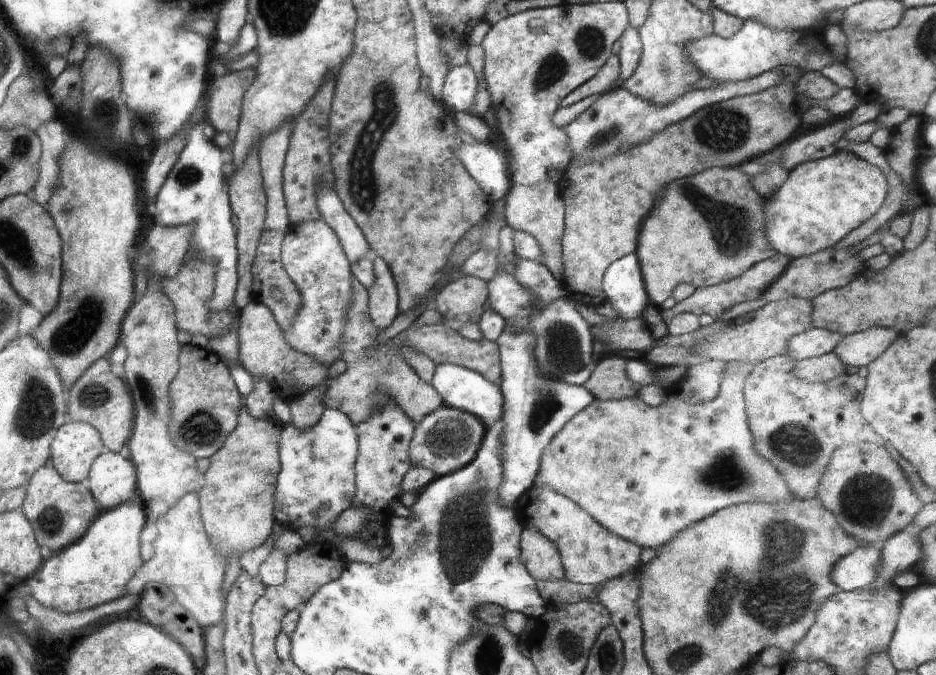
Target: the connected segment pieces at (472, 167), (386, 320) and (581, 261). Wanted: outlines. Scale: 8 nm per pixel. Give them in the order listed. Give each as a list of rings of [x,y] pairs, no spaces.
[[[460,142],[454,146],[454,156],[492,200],[504,199],[512,189],[504,156],[489,142]]]
[[[373,256],[372,261],[376,272],[376,282],[374,282],[374,288],[367,290],[368,302],[365,304],[365,310],[372,324],[384,330],[399,314],[397,286],[388,264],[378,256]]]
[[[798,66],[780,68],[786,70],[786,76],[778,86],[756,94],[732,97],[718,104],[710,104],[680,122],[670,124],[650,142],[630,148],[628,152],[618,152],[582,168],[573,164],[567,166],[564,178],[556,183],[558,196],[564,202],[566,216],[562,238],[562,266],[565,266],[565,272],[562,272],[562,276],[566,276],[564,287],[567,290],[567,298],[593,308],[607,302],[601,284],[604,273],[615,261],[614,258],[618,260],[636,250],[638,228],[642,224],[642,218],[652,210],[656,200],[660,200],[660,192],[664,192],[664,186],[668,186],[666,182],[674,182],[680,176],[702,172],[710,166],[734,166],[756,154],[767,154],[791,141],[792,135],[801,124],[801,111],[795,100],[794,86],[804,74],[804,70]]]

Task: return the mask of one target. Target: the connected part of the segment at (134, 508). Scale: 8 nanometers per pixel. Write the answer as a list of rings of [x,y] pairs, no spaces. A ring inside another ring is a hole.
[[[140,500],[100,513],[82,539],[62,551],[48,554],[40,572],[23,583],[30,590],[29,595],[42,606],[59,612],[86,610],[126,595],[126,582],[131,582],[134,572],[143,567],[142,560],[138,562],[138,532],[142,532],[144,518]]]

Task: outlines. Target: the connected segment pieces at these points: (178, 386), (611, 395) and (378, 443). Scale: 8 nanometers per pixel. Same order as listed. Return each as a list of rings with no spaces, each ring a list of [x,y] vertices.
[[[184,345],[178,354],[180,370],[170,382],[170,440],[176,448],[196,458],[210,458],[226,442],[228,434],[238,426],[238,410],[243,400],[230,375],[230,369],[209,349]]]
[[[610,355],[602,358],[594,368],[592,378],[583,384],[584,388],[598,400],[638,399],[638,391],[642,386],[632,384],[624,372],[624,366],[626,362],[621,356],[616,358]]]
[[[380,396],[380,408],[372,412],[368,420],[355,425],[359,447],[354,467],[356,492],[353,505],[368,508],[372,514],[372,520],[366,524],[360,536],[344,536],[344,538],[362,540],[366,546],[379,551],[390,543],[388,522],[396,515],[390,509],[389,503],[401,496],[400,482],[411,467],[410,460],[408,460],[408,449],[414,436],[414,430],[416,430],[415,423],[388,396]]]

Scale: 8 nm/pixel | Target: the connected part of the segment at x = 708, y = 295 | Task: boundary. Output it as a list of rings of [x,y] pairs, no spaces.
[[[777,254],[776,256],[767,258],[758,264],[754,264],[754,266],[746,270],[740,278],[735,278],[734,280],[730,280],[730,282],[723,282],[716,286],[695,288],[692,296],[682,302],[677,302],[672,308],[660,310],[660,315],[666,324],[672,316],[681,313],[694,313],[698,316],[710,315],[712,319],[717,320],[723,316],[724,312],[735,305],[746,300],[754,300],[755,298],[761,297],[761,294],[766,290],[766,288],[772,286],[772,284],[774,284],[774,282],[784,274],[784,271],[788,268],[788,264],[790,264],[790,258],[788,256]]]

